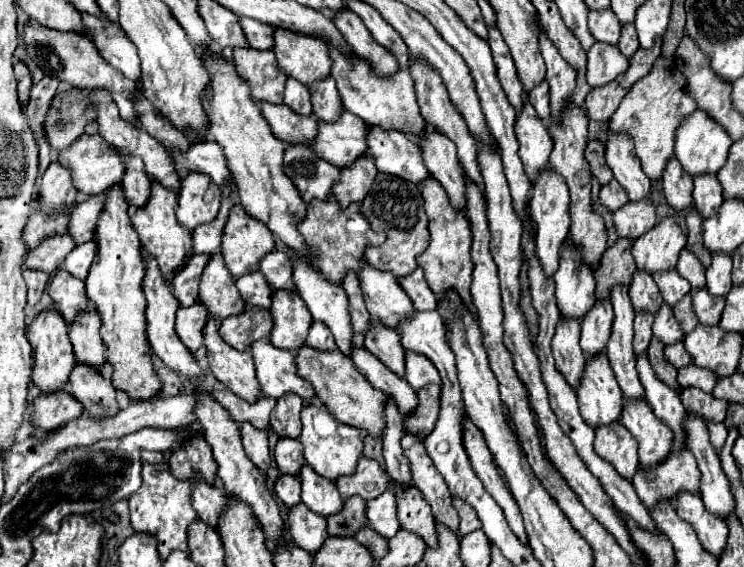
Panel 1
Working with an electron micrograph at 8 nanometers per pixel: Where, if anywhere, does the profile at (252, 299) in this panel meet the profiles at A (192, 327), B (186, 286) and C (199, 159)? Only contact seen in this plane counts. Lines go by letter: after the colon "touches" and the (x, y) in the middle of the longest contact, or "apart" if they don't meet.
A: apart
B: apart
C: apart

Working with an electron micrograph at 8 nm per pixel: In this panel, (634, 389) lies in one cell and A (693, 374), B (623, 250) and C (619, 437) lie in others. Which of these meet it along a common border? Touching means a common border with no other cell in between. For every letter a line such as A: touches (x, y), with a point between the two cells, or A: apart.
A: apart
B: touches (614, 287)
C: apart

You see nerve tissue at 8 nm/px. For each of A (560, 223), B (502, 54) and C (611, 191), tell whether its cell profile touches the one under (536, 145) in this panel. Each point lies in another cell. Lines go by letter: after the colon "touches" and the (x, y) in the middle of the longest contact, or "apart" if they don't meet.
A: touches (540, 175)
B: touches (524, 106)
C: apart

